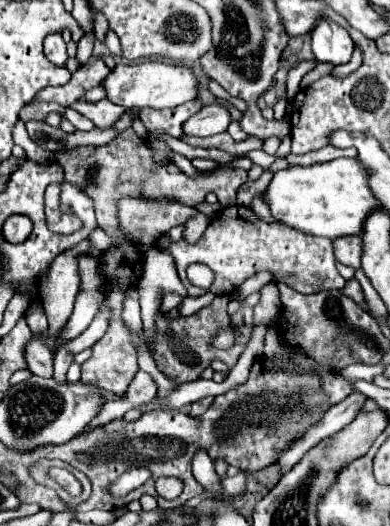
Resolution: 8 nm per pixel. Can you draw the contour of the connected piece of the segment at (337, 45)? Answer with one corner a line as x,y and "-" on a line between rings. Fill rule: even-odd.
319,22
319,26
311,32
311,38
317,62
331,62
339,66
351,60
355,44
341,26
335,26
335,22

